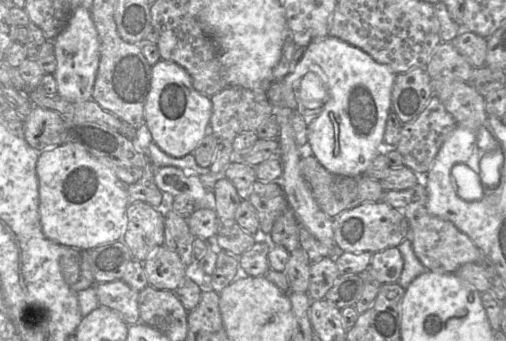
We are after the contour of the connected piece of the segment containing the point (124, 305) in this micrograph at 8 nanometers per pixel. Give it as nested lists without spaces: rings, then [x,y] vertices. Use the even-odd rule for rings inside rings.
[[[122,280],[95,283],[98,302],[120,314],[128,324],[140,322],[138,292]]]

